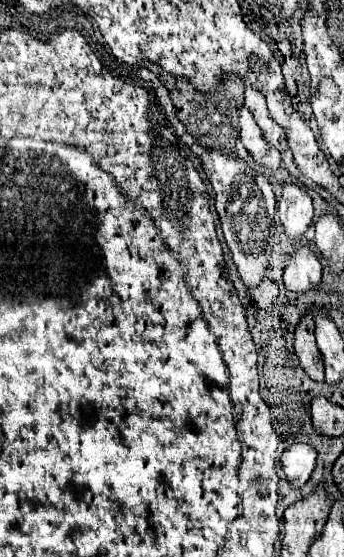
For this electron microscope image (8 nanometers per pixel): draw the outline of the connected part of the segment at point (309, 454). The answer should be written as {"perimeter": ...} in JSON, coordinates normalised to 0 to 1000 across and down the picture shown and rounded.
{"perimeter":[[[846,797],[823,815],[817,815],[817,840],[834,855],[834,862],[858,876],[881,876],[887,865],[904,858],[904,847],[916,840],[916,822],[922,811],[898,797]]]}

